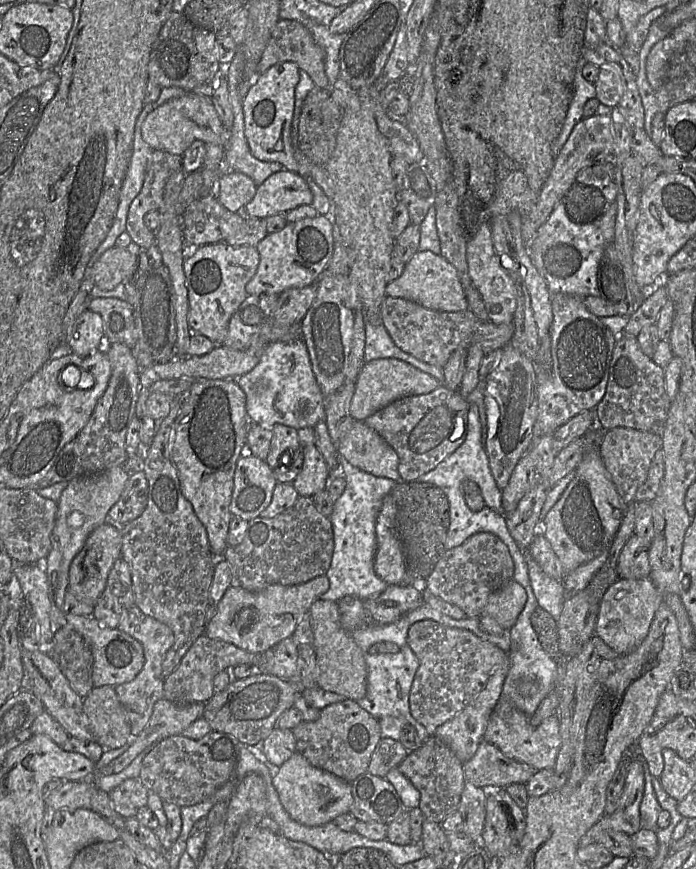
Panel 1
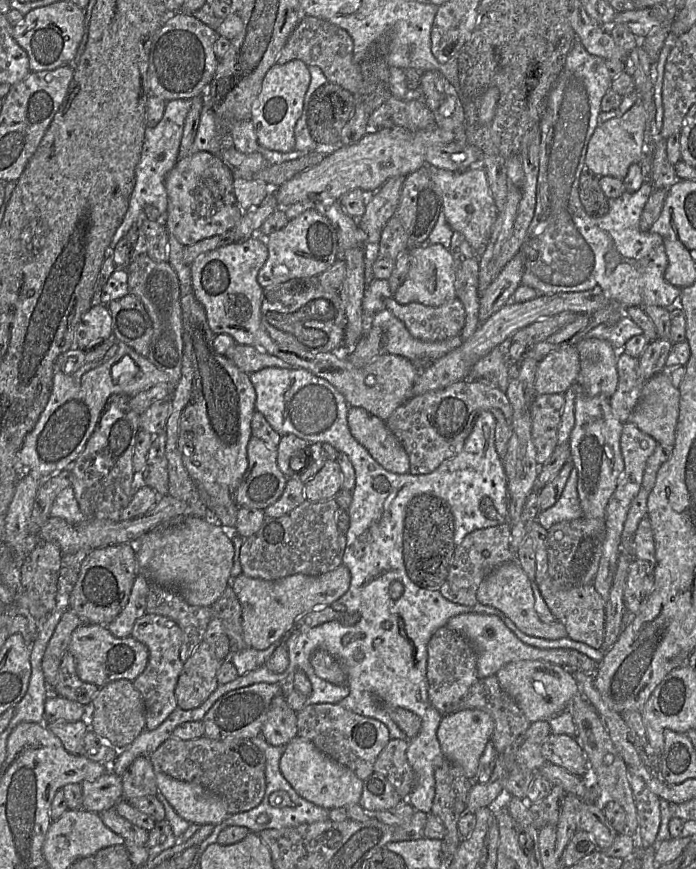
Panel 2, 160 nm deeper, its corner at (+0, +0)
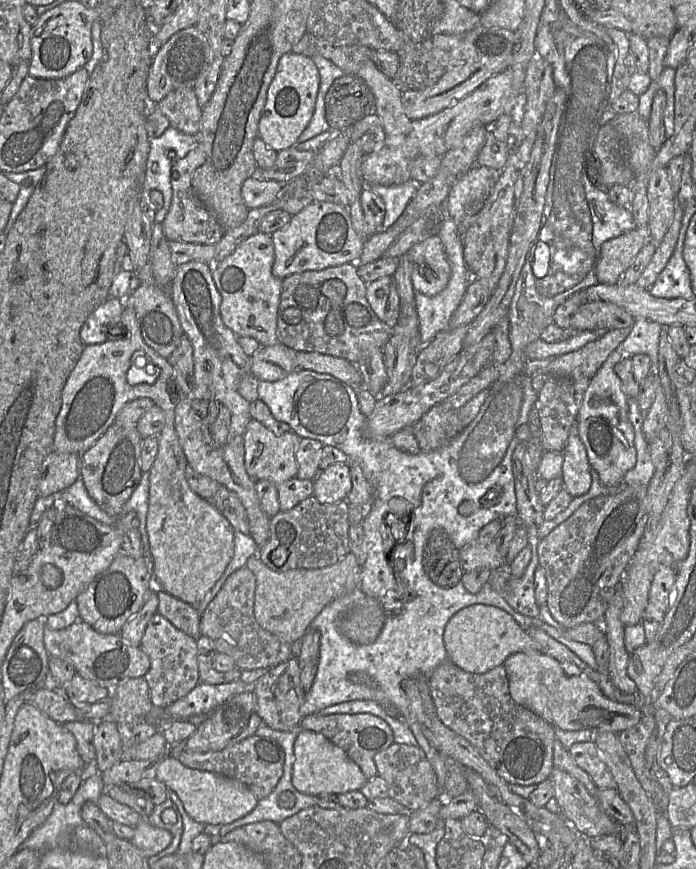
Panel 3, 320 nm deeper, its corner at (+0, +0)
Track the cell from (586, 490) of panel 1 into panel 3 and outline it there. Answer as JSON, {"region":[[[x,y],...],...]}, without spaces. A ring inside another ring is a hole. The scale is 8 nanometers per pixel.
{"region":[[[613,351],[604,364],[600,367],[585,392],[578,413],[578,432],[583,442],[591,468],[595,470],[604,486],[617,486],[624,482],[625,474],[632,469],[637,461],[635,447],[635,430],[629,420],[628,397],[622,390],[621,380],[615,373],[614,367],[628,355]]]}

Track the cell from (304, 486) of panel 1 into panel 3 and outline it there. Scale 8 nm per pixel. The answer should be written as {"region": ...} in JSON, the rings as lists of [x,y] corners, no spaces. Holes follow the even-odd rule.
{"region":[[[335,463],[320,471],[313,480],[313,496],[321,504],[335,504],[345,500],[352,481],[348,463]]]}

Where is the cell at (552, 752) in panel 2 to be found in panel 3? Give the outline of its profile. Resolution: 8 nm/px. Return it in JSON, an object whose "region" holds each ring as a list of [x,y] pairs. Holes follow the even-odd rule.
{"region":[[[594,742],[573,744],[568,753],[593,780],[598,789],[616,789],[616,782]]]}

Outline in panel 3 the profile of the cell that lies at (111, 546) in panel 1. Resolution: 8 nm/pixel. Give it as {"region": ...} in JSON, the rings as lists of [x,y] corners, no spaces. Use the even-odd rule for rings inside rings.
{"region":[[[120,553],[75,599],[79,611],[79,621],[89,624],[99,633],[119,634],[127,620],[142,608],[149,593],[154,593],[151,591],[151,571],[149,563],[146,562],[144,557],[135,559]]]}

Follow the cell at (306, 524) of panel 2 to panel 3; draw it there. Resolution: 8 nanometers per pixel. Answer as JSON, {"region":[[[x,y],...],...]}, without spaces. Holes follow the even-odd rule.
{"region":[[[308,497],[289,511],[281,511],[270,518],[269,538],[259,546],[258,556],[274,571],[290,569],[314,569],[332,565],[350,553],[348,537],[349,503],[345,500],[335,504],[321,504]]]}

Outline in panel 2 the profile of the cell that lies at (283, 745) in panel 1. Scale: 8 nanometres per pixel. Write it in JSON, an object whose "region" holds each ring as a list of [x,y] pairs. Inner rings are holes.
{"region":[[[284,693],[271,701],[261,733],[273,746],[286,746],[297,736],[297,712],[289,707]]]}

